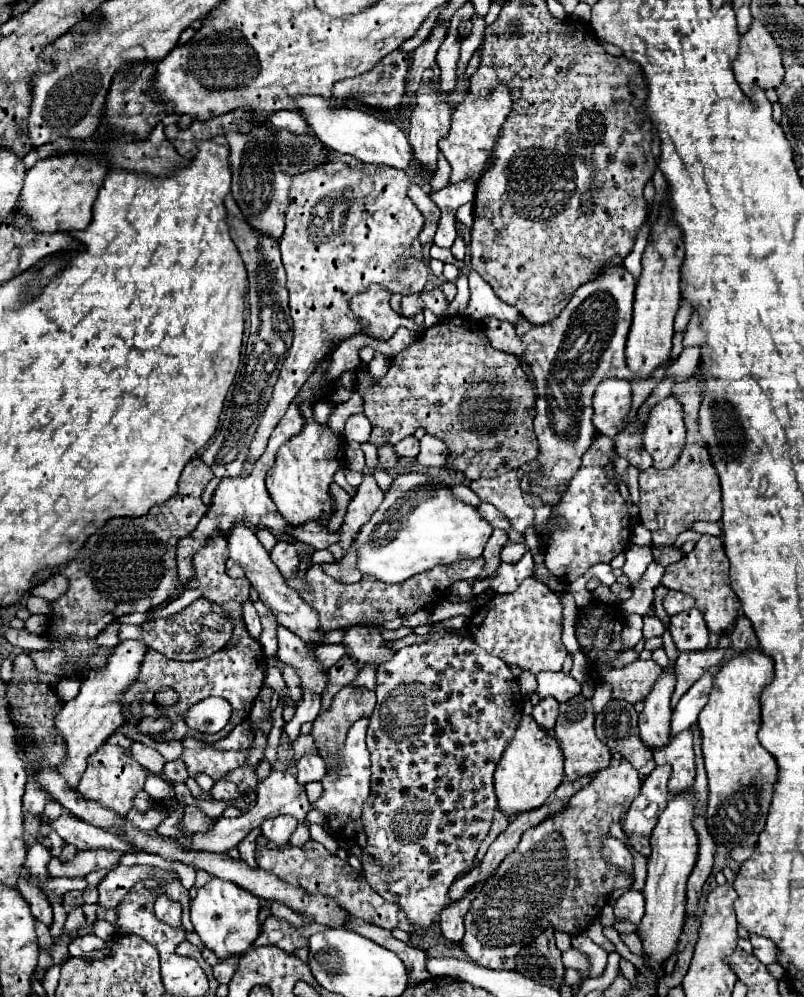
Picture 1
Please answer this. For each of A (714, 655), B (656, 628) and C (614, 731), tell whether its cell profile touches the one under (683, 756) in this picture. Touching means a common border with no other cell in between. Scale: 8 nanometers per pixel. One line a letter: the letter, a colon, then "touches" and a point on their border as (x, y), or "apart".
A: apart
B: apart
C: touches (653, 757)

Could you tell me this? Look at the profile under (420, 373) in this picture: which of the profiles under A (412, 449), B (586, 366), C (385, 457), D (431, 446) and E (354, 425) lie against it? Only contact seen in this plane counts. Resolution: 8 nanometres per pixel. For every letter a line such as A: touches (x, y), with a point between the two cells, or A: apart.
A: touches (402, 439)
B: touches (533, 419)
C: touches (385, 443)
D: touches (443, 442)
E: touches (370, 425)

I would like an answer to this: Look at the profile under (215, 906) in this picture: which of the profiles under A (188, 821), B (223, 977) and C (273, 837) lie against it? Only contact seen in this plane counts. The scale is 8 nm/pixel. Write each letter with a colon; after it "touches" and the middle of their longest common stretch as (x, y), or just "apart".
A: apart
B: touches (229, 955)
C: apart

